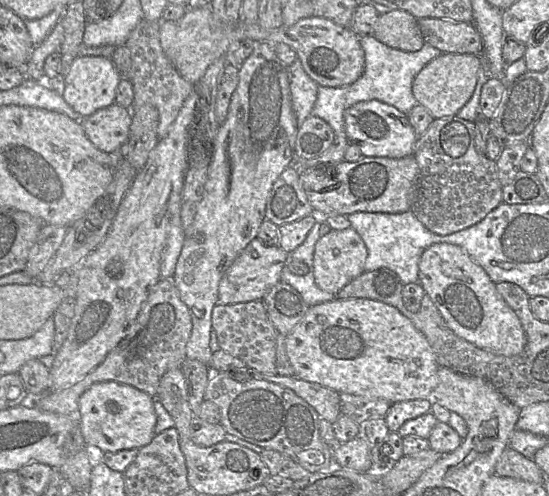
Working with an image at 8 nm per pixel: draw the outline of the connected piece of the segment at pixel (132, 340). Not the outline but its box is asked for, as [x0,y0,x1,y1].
[29,278,191,416]

